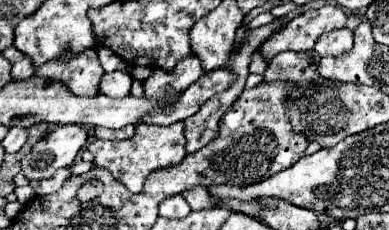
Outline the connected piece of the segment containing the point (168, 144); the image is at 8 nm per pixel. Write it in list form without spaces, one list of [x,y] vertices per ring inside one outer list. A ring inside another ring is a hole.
[[[176,122],[170,126],[152,126],[152,124],[138,124],[136,134],[126,140],[94,140],[88,144],[88,150],[96,156],[94,166],[106,168],[118,182],[122,182],[130,192],[138,194],[144,188],[144,180],[150,172],[160,168],[176,166],[184,160],[184,124]]]

